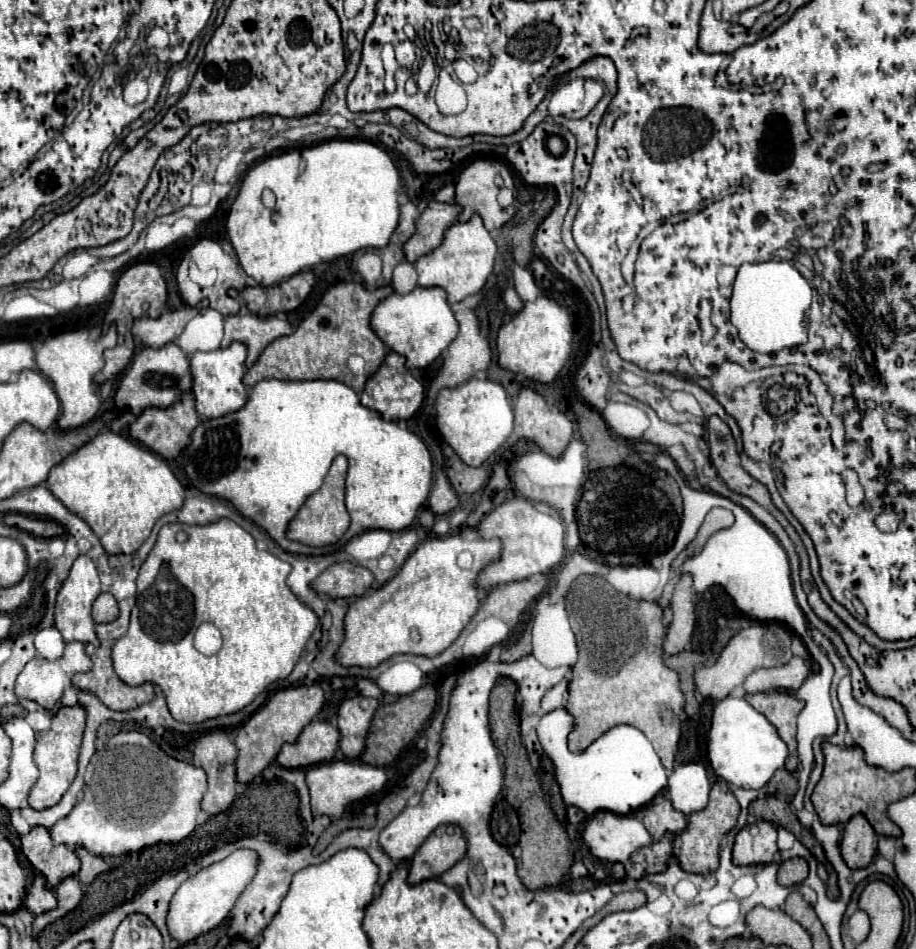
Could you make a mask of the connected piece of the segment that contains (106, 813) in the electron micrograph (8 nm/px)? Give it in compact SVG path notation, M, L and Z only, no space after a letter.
M121 732L113 736L103 750L95 752L85 772L85 794L81 802L73 808L73 812L67 818L59 820L51 828L51 836L55 844L81 846L89 854L101 858L133 854L159 842L181 842L195 830L195 818L205 790L207 780L201 768L173 760L141 732Z

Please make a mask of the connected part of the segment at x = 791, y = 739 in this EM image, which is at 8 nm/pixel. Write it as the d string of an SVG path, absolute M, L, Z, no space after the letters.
M761 692L761 694L747 694L745 700L761 712L779 732L781 740L789 748L789 758L785 768L795 772L797 768L797 742L795 742L795 718L805 706L801 700L787 692Z

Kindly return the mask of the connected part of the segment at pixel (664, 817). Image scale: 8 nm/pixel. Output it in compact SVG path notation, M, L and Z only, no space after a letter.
M657 800L645 808L643 824L653 840L659 840L665 832L681 832L687 826L687 818L677 812L669 800Z

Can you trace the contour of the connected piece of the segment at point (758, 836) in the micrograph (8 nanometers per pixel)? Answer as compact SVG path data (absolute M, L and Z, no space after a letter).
M757 820L755 824L747 824L735 838L733 844L733 864L749 866L749 864L769 864L777 852L777 828L771 822Z

